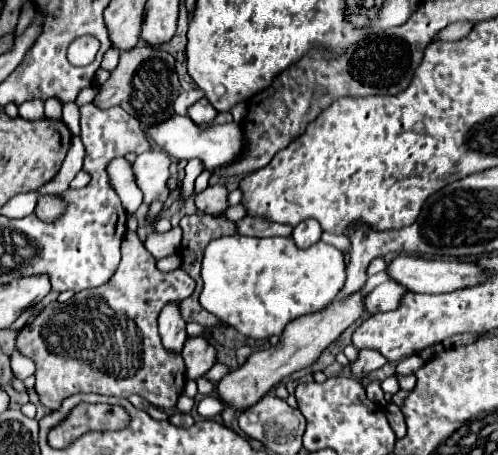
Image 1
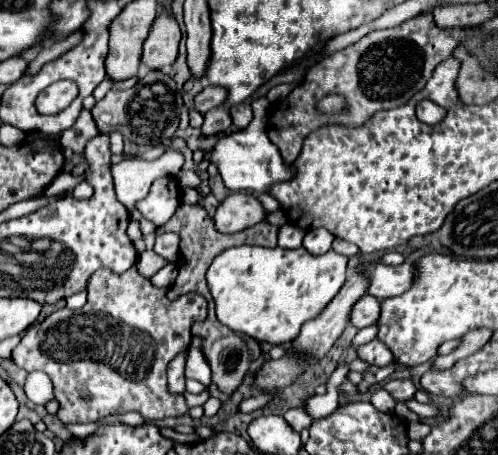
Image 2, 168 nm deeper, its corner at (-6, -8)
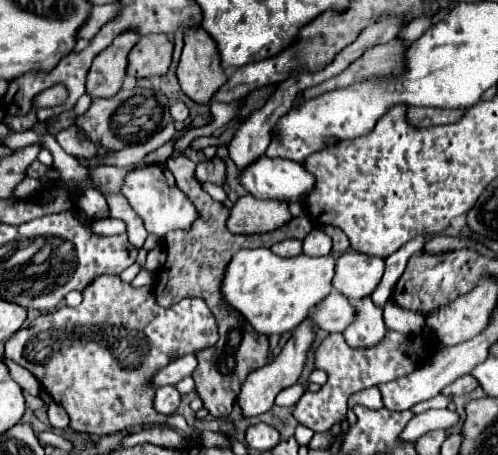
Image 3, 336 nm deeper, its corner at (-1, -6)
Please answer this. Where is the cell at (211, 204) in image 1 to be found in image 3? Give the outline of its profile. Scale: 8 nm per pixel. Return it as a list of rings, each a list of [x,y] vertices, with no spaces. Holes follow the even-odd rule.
[[[251,194],[239,198],[231,208],[227,228],[233,234],[263,234],[291,222],[293,216],[285,202],[259,200]]]

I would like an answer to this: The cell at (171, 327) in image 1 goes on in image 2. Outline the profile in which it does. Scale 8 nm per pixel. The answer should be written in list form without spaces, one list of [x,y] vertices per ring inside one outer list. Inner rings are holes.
[[[180,352],[170,364],[168,364],[168,388],[176,394],[184,392],[184,364],[186,364],[186,352]]]

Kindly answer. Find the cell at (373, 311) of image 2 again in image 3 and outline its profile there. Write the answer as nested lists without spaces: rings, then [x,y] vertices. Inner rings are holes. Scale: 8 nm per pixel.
[[[331,292],[327,298],[323,298],[323,302],[319,302],[319,306],[315,306],[315,310],[307,316],[307,320],[311,320],[311,324],[319,330],[343,332],[353,320],[353,316],[355,310],[351,302],[343,298],[343,294]]]

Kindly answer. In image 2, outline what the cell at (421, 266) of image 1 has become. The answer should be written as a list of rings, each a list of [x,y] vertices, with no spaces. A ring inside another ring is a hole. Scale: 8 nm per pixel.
[[[372,262],[368,268],[370,288],[368,292],[378,300],[404,294],[414,284],[414,264],[404,262],[400,266],[384,266],[382,262]]]

